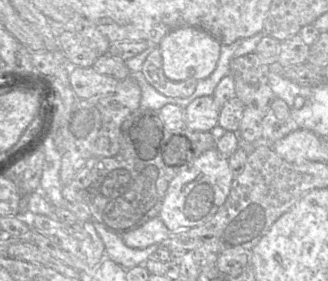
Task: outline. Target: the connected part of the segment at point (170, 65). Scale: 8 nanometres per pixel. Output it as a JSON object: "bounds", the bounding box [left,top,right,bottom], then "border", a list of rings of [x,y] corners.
{"bounds":[158,26,221,81],"border":[[[183,26],[168,32],[158,43],[162,60],[162,70],[171,81],[187,79],[204,80],[217,66],[221,44],[203,29]]]}

